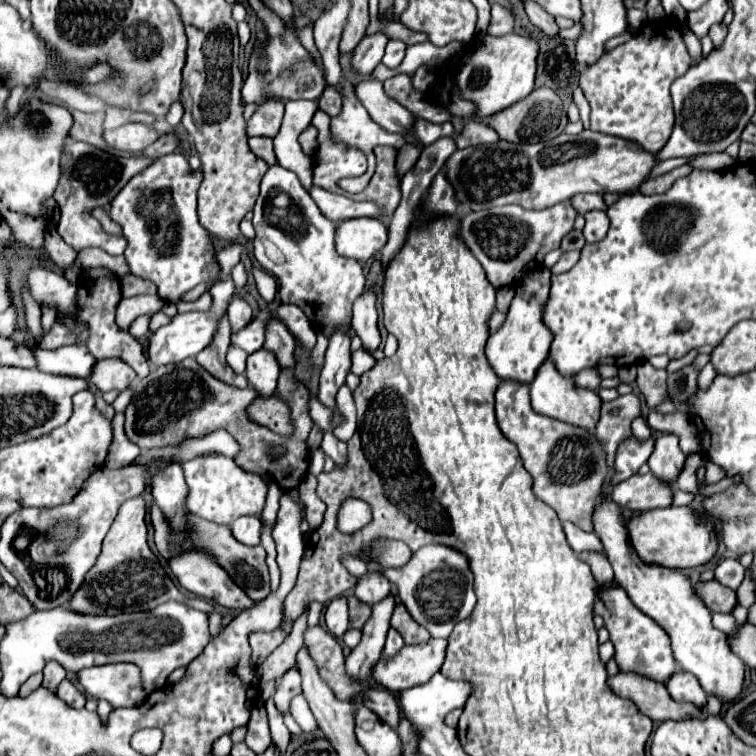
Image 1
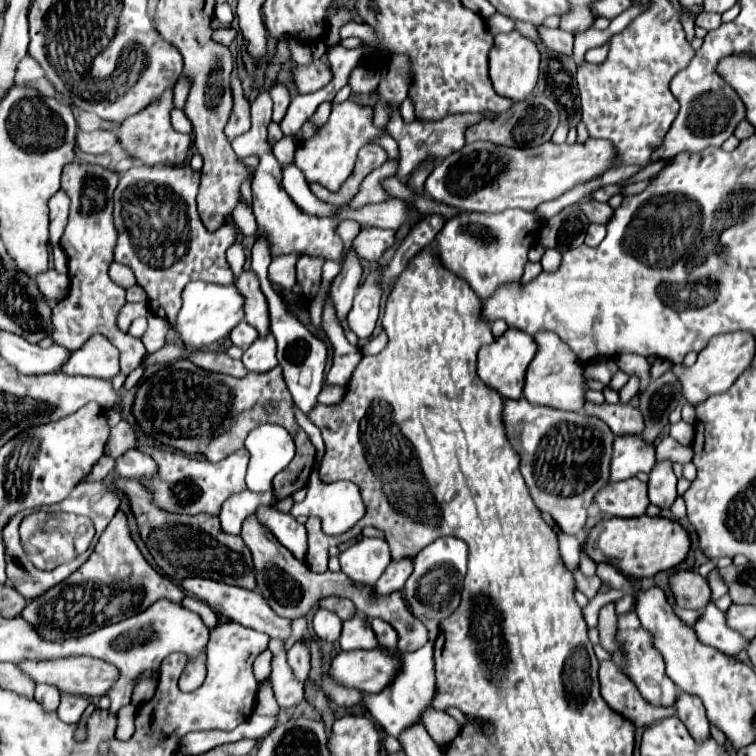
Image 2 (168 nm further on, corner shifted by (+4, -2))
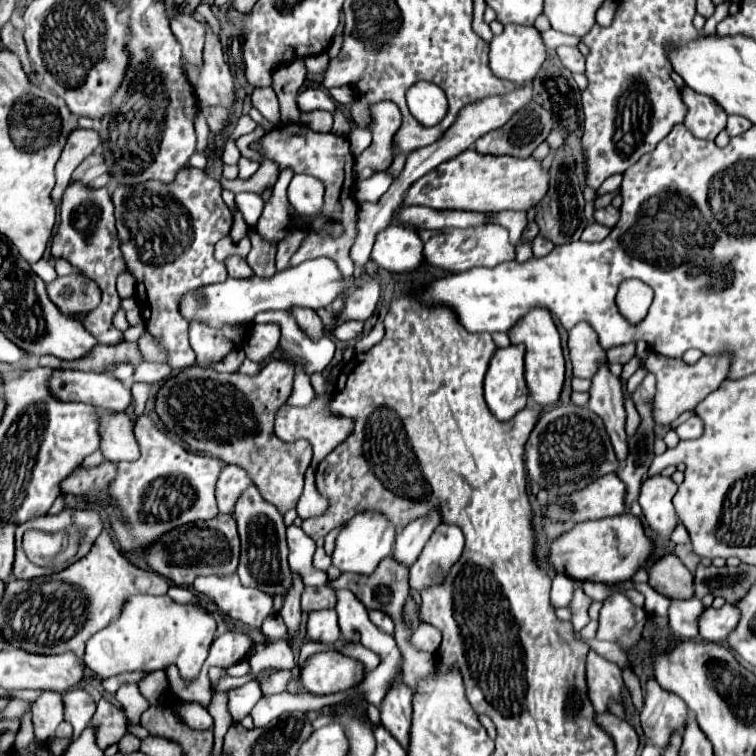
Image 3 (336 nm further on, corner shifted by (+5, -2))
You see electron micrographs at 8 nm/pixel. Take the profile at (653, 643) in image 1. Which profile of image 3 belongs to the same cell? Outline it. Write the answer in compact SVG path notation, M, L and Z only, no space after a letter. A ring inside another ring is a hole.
M650 676L644 686L644 710L640 712L644 736L656 744L664 746L674 730L684 728L688 716L688 706L676 694L662 690L656 678Z

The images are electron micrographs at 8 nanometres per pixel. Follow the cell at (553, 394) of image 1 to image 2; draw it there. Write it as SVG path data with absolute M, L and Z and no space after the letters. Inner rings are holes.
M537 332L533 340L537 342L537 354L527 368L523 396L531 404L551 406L551 408L569 410L569 412L581 412L587 384L585 384L583 368L577 362L575 352L565 342L561 342L561 338L555 332Z

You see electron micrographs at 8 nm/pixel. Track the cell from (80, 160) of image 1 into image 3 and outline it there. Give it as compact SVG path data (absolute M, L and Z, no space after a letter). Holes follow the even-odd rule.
M72 182L64 192L62 220L56 236L52 238L52 256L68 260L84 276L94 280L102 290L100 306L90 310L88 314L70 314L72 318L78 318L82 326L88 332L92 332L98 340L102 340L102 334L118 334L112 321L114 314L121 307L121 298L116 290L116 278L126 268L118 246L120 242L116 236L114 210L108 188L90 188L82 182Z

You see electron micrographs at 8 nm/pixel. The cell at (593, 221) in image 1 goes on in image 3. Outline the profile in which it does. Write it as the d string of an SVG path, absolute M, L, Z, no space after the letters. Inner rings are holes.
M592 222L590 226L586 226L586 230L582 232L582 240L586 242L602 242L606 236L610 234L608 226L602 226L598 222Z

